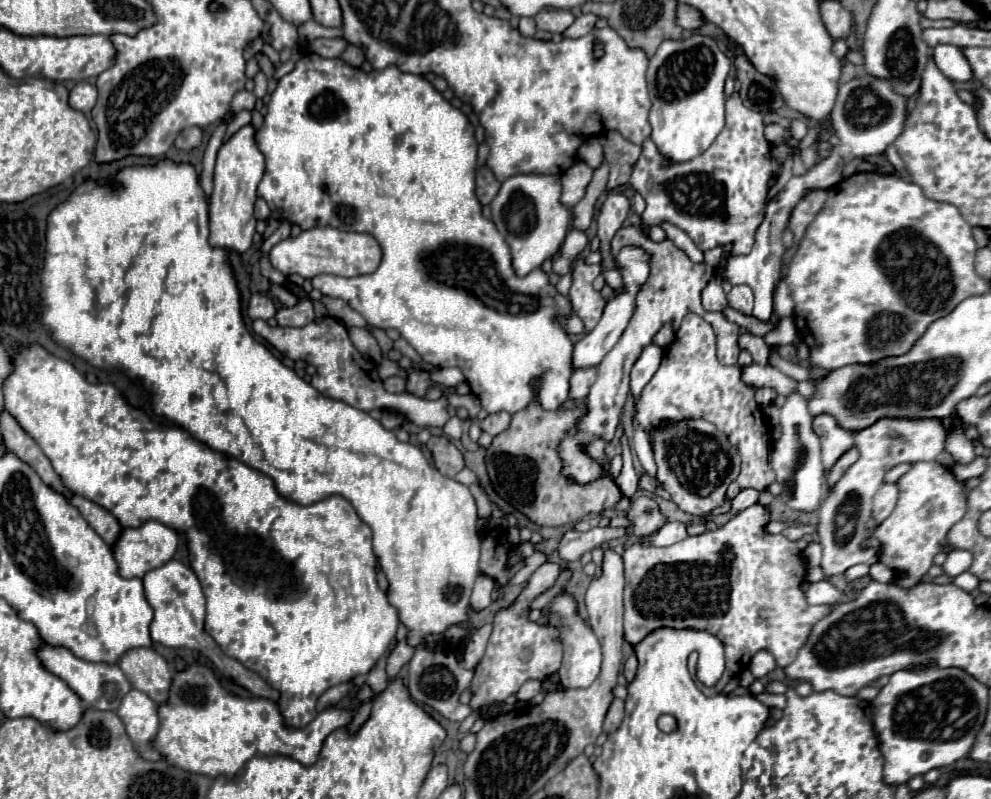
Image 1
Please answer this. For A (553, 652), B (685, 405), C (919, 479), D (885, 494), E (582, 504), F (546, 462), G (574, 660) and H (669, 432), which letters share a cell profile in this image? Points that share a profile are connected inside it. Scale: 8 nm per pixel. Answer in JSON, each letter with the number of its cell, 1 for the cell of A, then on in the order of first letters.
{"A":1,"B":2,"C":3,"D":4,"E":5,"F":5,"G":6,"H":7}

